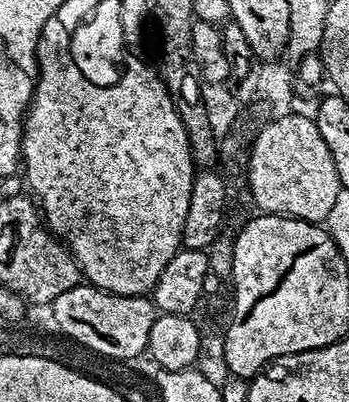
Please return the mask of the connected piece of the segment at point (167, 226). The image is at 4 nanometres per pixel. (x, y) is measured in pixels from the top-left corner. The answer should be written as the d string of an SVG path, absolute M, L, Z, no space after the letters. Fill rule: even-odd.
M61 16L48 19L48 23L44 23L44 31L38 40L38 72L34 86L34 99L30 102L22 131L22 159L24 173L26 169L26 181L30 184L31 191L29 192L36 198L36 204L50 232L64 242L76 259L76 263L82 268L82 276L89 284L109 293L119 293L125 297L140 297L153 290L156 279L160 279L160 271L168 267L168 259L172 259L172 255L176 255L182 248L184 218L188 216L188 199L192 199L192 183L196 172L194 156L188 143L188 131L184 131L184 123L180 119L177 107L174 106L174 98L170 96L170 90L166 88L161 76L155 70L153 73L152 70L145 69L142 65L134 69L135 75L138 76L138 106L134 110L126 109L123 113L118 113L119 90L117 88L93 88L92 95L74 97L73 89L68 87L69 66L60 65L60 62L67 58L65 45L69 42L72 32L71 26L69 24L66 26L62 20ZM94 112L98 112L99 117L82 117L85 113Z

